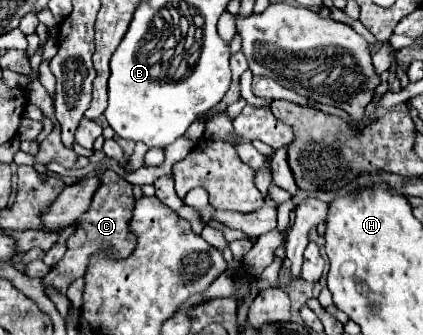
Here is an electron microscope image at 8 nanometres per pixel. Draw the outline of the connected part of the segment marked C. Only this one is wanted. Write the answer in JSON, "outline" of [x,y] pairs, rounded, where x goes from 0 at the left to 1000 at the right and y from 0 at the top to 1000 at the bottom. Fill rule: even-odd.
{"outline":[[[251,507],[236,519],[241,549],[232,561],[232,573],[217,591],[213,621],[203,627],[203,639],[194,639],[194,651],[184,657],[184,681],[180,693],[161,710],[161,752],[151,758],[151,770],[99,830],[99,854],[104,866],[128,860],[137,866],[147,884],[156,884],[161,854],[199,824],[199,806],[208,794],[208,770],[213,758],[222,758],[236,740],[270,740],[270,764],[303,764],[317,746],[317,699],[303,687],[303,663],[312,651],[312,627],[317,627],[317,579],[312,579],[312,549],[298,543],[288,525],[279,525],[265,507]]]}

